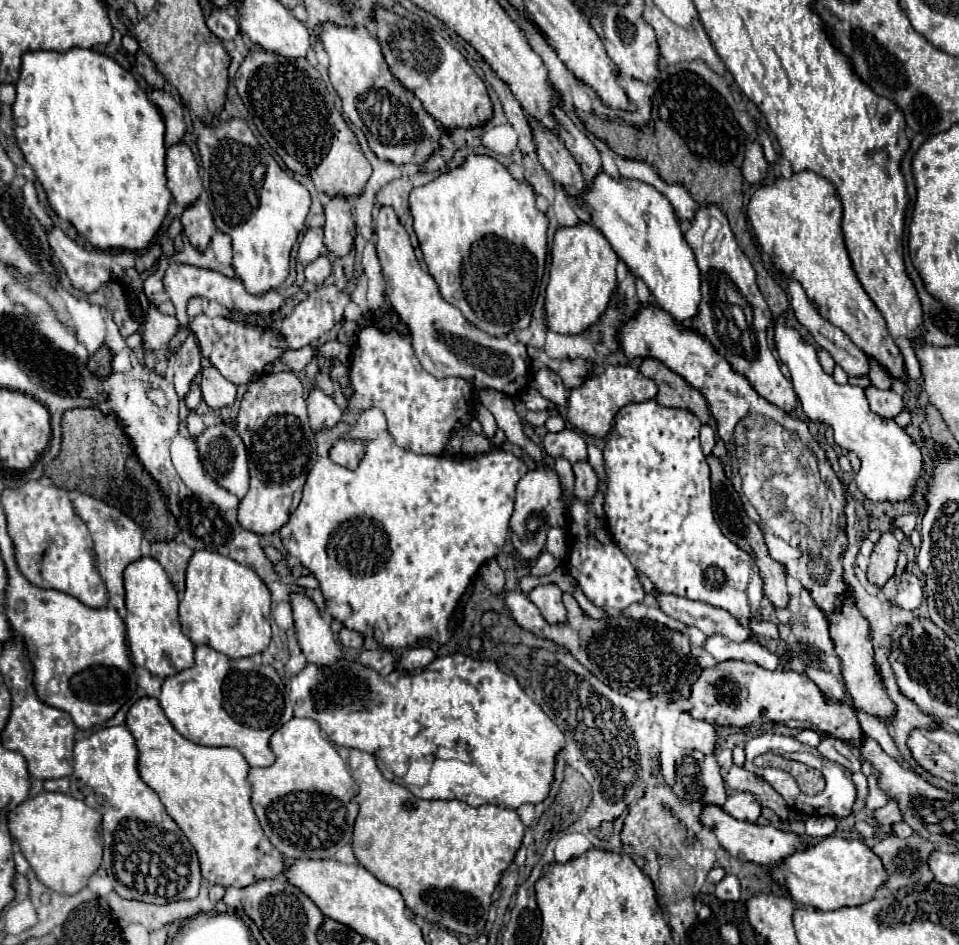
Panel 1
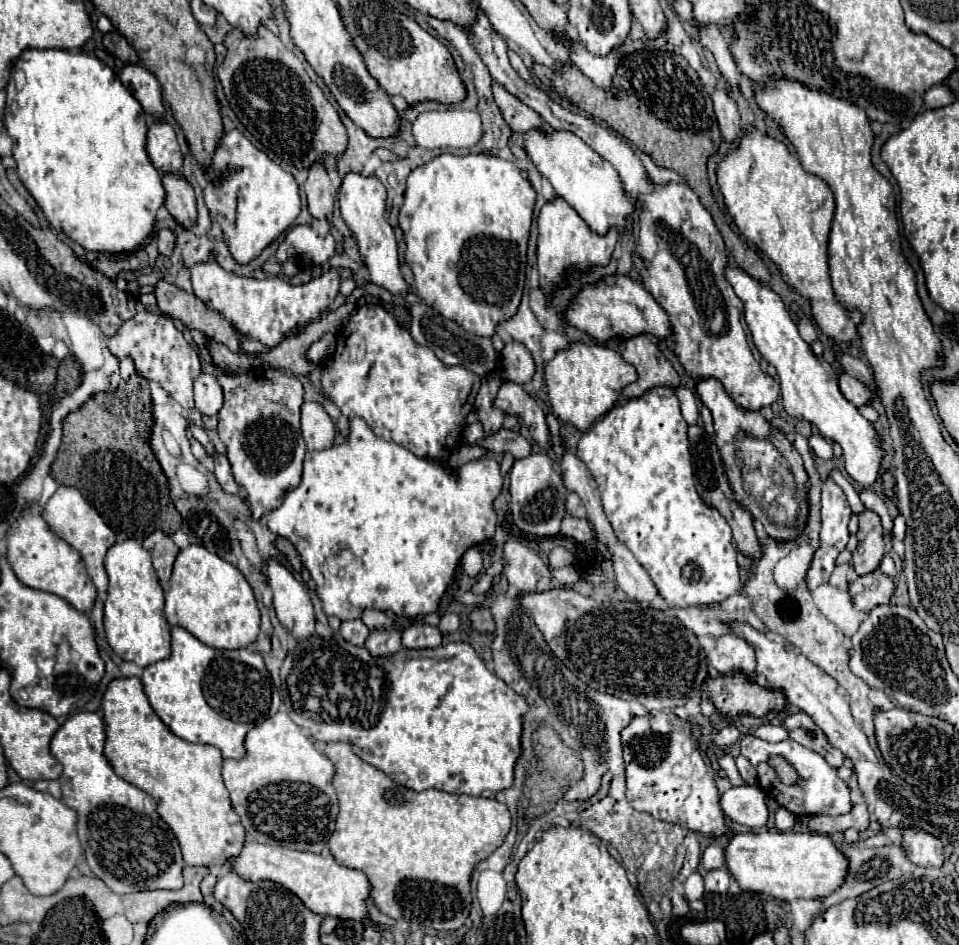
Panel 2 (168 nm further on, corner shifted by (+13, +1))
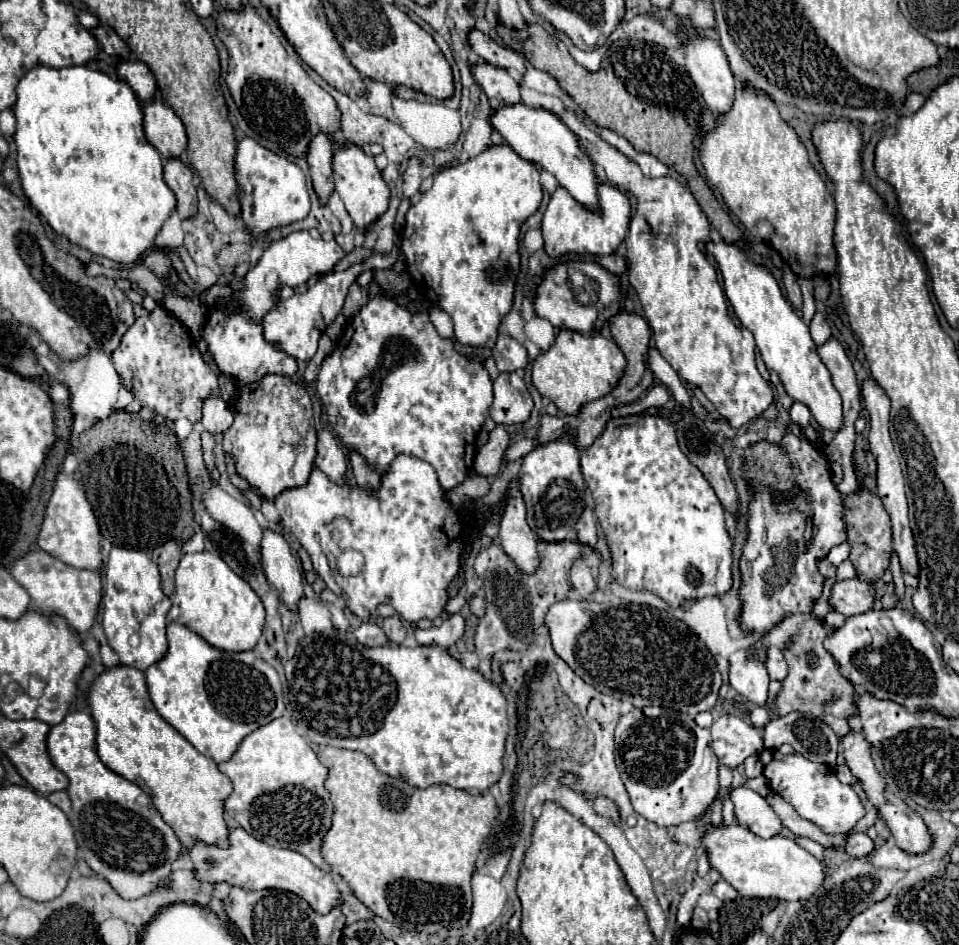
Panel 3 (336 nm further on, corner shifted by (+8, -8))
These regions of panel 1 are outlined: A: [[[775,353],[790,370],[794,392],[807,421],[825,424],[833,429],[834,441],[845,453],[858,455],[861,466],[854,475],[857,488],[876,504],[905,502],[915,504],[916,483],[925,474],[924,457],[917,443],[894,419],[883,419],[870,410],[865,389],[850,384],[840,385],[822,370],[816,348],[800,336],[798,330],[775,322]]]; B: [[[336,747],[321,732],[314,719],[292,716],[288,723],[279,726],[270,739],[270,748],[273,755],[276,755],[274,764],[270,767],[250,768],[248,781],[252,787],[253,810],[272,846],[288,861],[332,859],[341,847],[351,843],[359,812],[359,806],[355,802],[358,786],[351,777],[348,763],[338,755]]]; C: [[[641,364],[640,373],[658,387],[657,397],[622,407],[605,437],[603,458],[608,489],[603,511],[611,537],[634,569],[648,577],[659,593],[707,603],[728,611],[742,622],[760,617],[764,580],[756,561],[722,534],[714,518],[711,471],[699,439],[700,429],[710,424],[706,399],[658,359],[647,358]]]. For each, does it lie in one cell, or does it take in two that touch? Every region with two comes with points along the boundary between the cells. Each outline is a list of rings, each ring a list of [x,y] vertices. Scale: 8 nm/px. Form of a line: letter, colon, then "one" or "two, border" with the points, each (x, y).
A: one
B: one
C: two, border (655, 400), (663, 406), (689, 410), (703, 424)

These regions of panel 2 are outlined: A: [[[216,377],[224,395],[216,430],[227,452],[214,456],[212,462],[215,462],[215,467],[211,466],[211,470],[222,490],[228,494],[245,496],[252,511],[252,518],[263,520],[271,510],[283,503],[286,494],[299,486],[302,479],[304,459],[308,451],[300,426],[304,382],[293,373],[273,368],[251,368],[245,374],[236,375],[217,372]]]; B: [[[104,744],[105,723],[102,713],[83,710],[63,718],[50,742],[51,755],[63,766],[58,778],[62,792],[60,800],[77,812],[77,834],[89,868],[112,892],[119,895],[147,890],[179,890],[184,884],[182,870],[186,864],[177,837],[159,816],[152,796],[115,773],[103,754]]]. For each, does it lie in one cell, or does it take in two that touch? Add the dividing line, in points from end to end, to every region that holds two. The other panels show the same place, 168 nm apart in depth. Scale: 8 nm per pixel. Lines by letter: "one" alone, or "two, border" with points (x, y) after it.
A: two, border (226, 454), (225, 457), (228, 460), (232, 476), (245, 495)
B: one

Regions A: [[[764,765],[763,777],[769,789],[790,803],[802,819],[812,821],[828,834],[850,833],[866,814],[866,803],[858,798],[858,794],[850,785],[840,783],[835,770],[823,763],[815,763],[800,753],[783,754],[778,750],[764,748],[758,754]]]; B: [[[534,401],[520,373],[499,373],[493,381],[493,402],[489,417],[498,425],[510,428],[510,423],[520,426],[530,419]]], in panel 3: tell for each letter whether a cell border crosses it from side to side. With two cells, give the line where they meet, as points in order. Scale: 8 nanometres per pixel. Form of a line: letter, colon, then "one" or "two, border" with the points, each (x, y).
A: one
B: one

